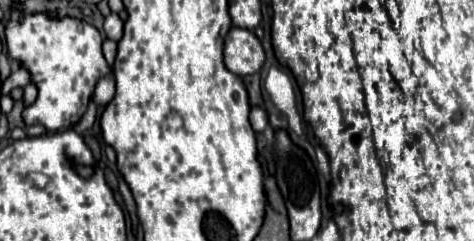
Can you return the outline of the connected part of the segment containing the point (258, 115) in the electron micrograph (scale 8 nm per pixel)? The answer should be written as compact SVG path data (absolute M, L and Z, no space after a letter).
M252 108L250 110L250 124L252 124L254 132L263 132L266 128L266 122L268 122L268 118L266 118L266 112L262 108Z

